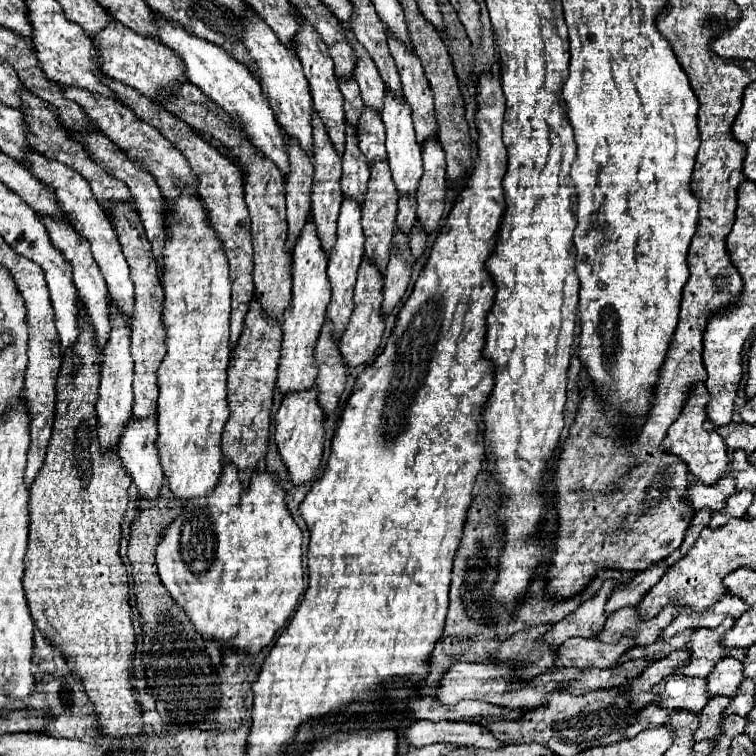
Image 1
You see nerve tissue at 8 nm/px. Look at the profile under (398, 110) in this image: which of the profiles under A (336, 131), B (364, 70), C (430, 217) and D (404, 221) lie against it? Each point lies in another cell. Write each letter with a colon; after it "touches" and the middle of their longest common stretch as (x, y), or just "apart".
A: apart
B: touches (384, 101)
C: touches (422, 170)
D: touches (406, 196)

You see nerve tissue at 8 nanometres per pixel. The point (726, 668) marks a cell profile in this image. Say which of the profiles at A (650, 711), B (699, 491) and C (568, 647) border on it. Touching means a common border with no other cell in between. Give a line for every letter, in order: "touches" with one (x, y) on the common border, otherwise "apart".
A: apart
B: apart
C: apart

